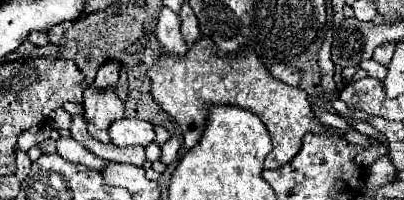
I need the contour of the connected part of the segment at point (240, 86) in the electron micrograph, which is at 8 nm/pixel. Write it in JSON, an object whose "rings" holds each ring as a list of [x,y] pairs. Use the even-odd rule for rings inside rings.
{"rings":[[[201,38],[189,48],[183,58],[161,54],[161,58],[149,72],[153,82],[151,94],[155,102],[161,104],[161,108],[171,114],[181,126],[187,150],[201,140],[211,106],[235,104],[243,110],[253,112],[267,126],[269,136],[273,140],[273,152],[267,154],[265,168],[279,168],[297,156],[297,152],[301,150],[301,140],[307,132],[325,134],[325,126],[313,112],[305,90],[291,88],[281,80],[273,78],[267,68],[259,62],[255,50],[247,50],[249,52],[237,58],[221,58],[215,42],[211,38]]]}

